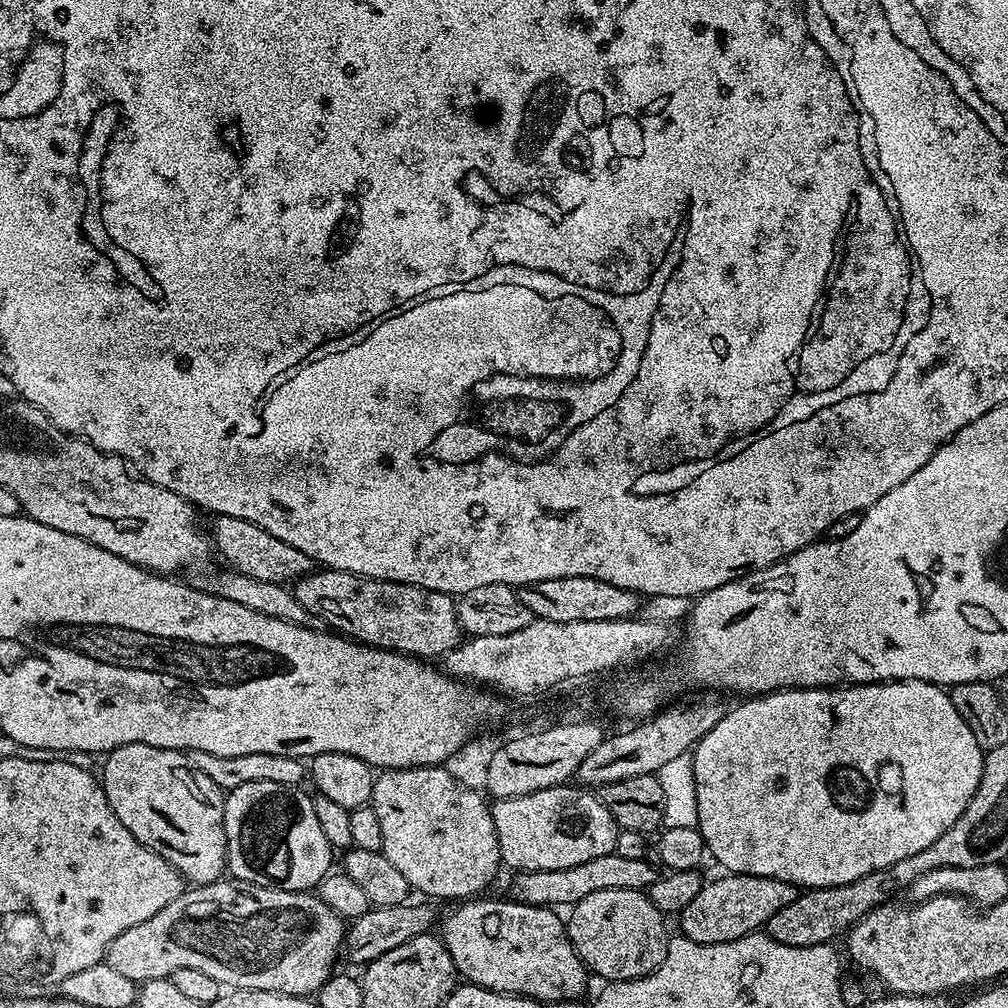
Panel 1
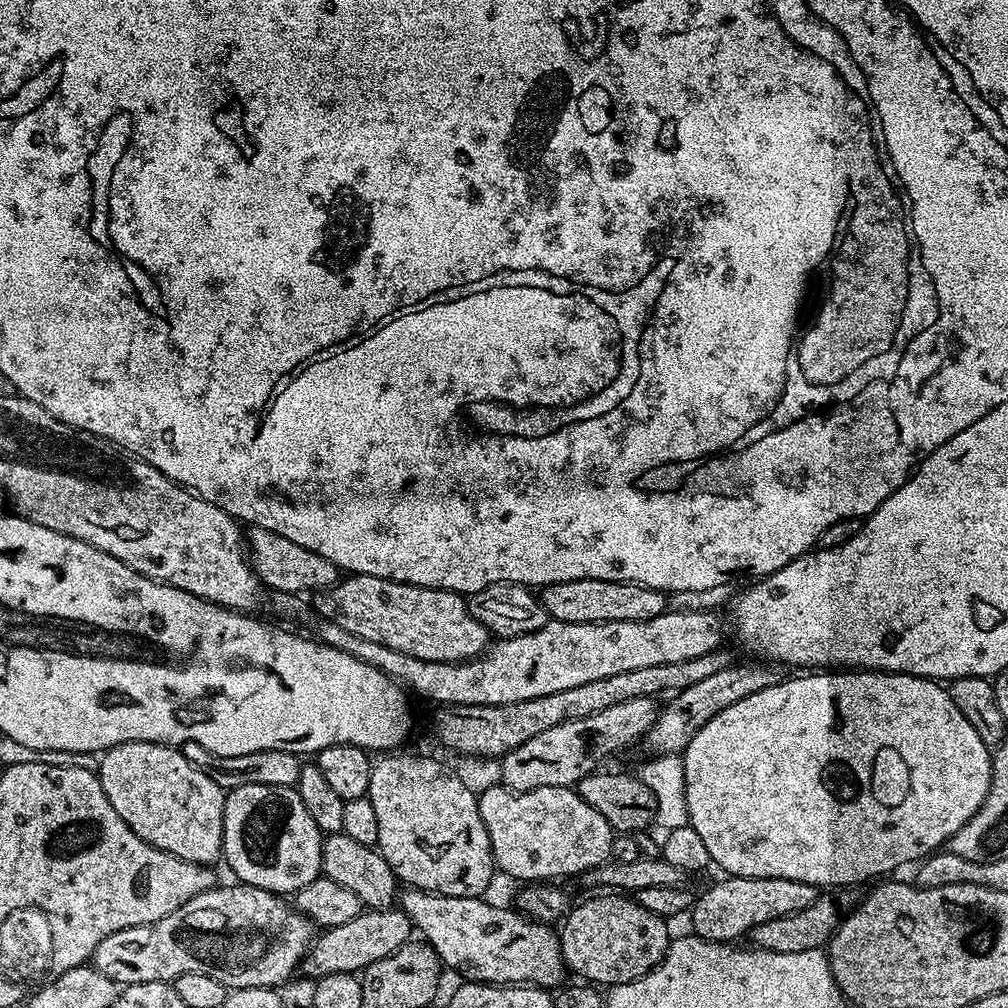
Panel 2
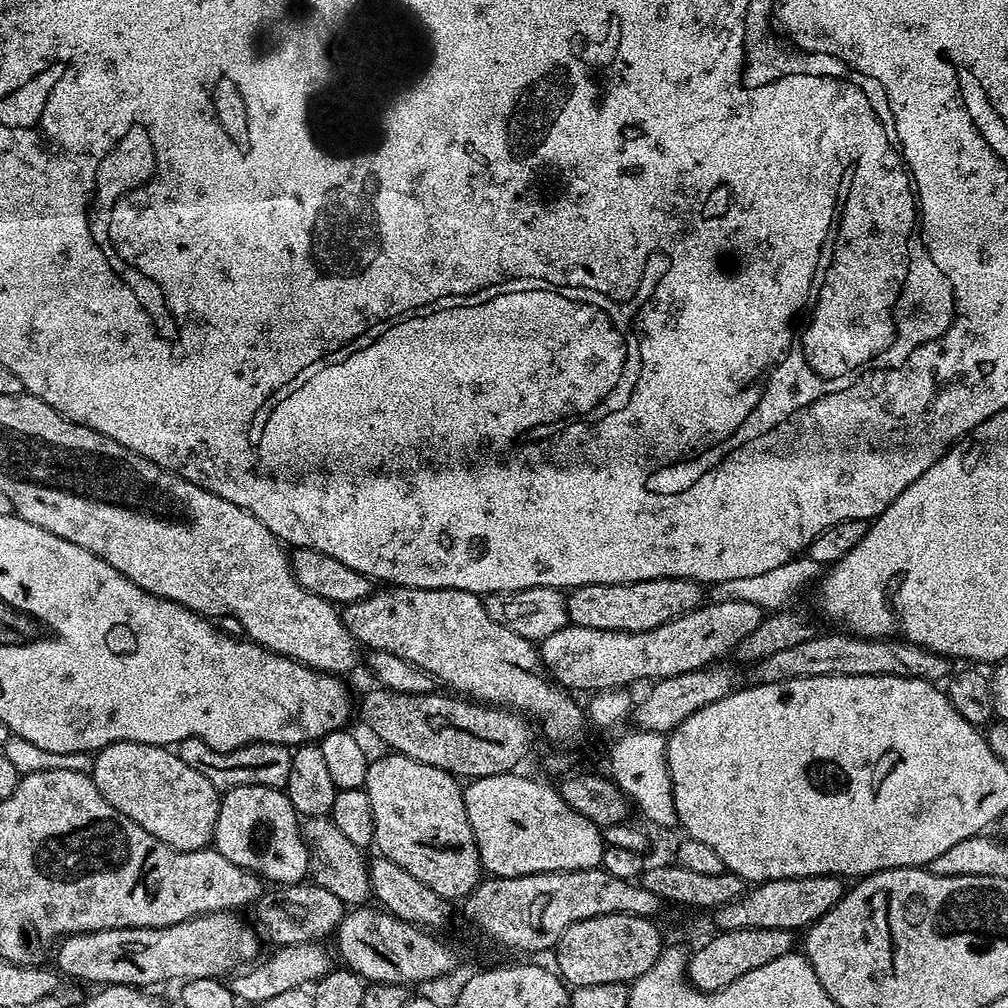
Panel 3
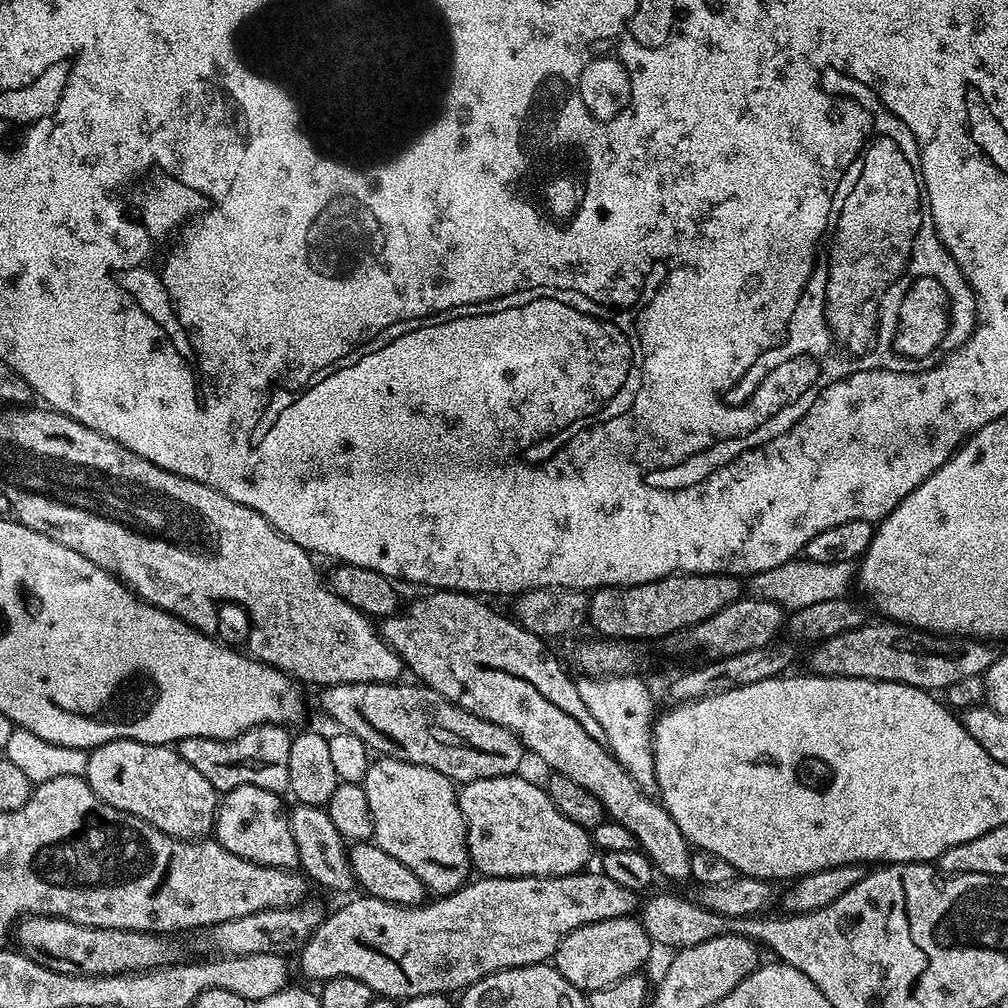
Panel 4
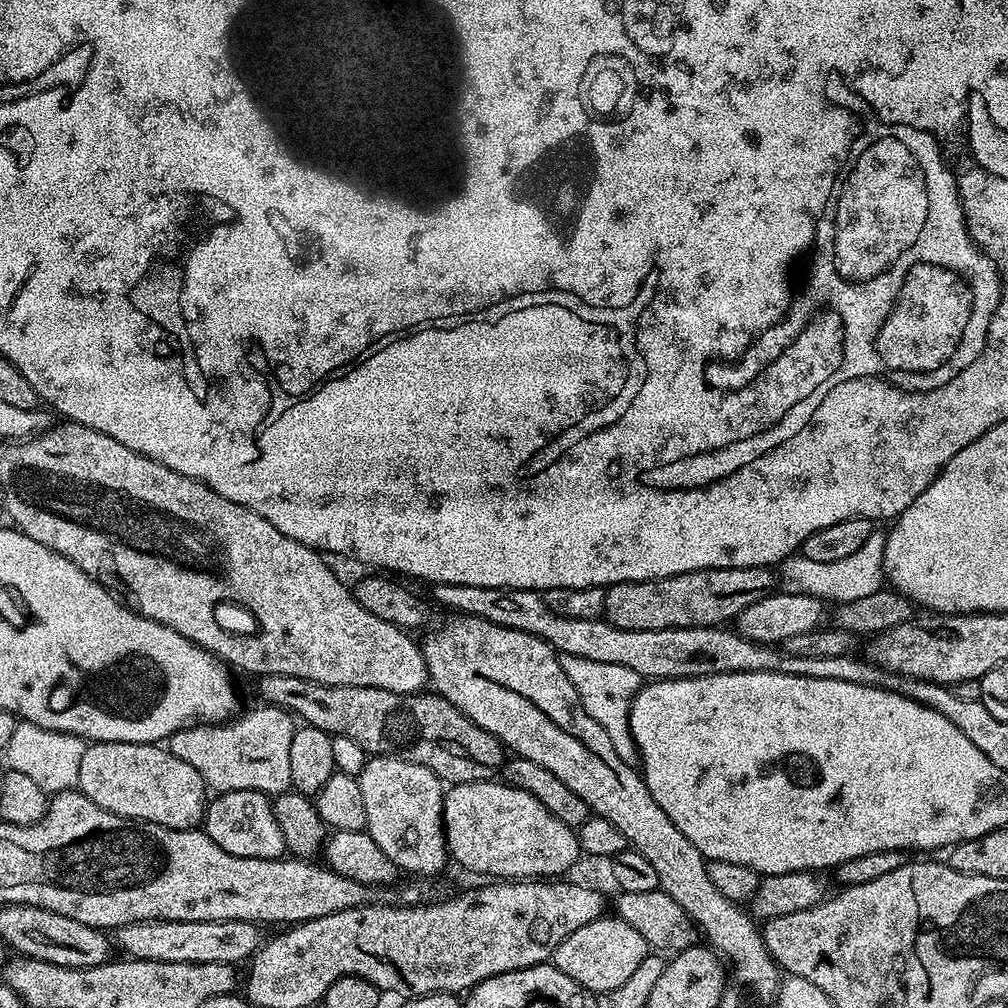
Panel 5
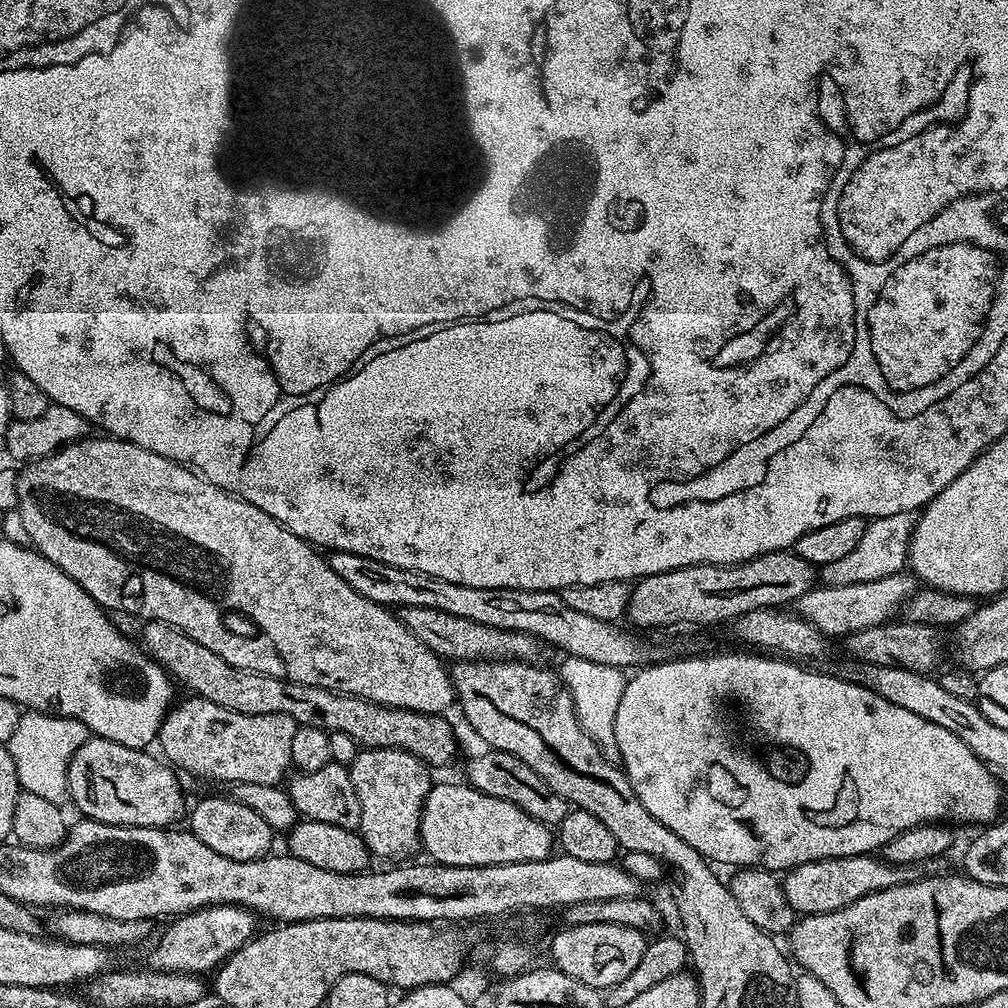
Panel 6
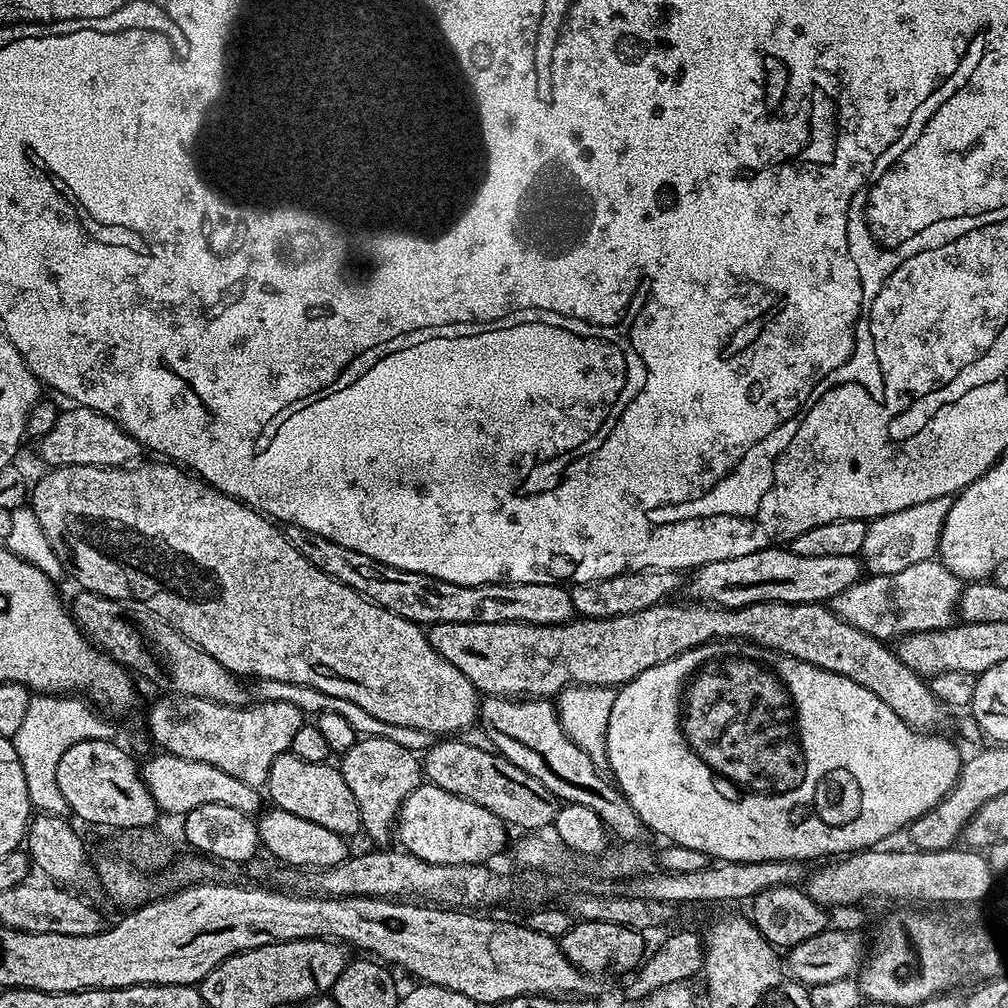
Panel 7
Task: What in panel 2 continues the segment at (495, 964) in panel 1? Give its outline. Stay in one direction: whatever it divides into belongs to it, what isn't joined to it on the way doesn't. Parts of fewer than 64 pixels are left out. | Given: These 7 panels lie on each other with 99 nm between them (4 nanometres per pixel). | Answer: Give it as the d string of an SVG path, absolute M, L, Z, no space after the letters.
M408 888L398 896L399 907L412 919L415 931L419 935L421 932L436 951L441 965L461 972L465 981L559 989L566 977L559 935L553 929L551 932L547 923L486 901L474 896L437 896L420 888Z

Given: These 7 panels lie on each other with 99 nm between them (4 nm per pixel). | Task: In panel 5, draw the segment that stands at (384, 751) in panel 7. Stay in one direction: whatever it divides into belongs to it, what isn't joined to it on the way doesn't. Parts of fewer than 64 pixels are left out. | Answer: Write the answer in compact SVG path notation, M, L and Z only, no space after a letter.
M376 754L366 762L359 777L362 802L366 806L366 829L372 841L396 864L397 869L413 872L416 876L436 876L450 864L448 839L444 836L444 794L446 785L426 766L418 766L401 756Z

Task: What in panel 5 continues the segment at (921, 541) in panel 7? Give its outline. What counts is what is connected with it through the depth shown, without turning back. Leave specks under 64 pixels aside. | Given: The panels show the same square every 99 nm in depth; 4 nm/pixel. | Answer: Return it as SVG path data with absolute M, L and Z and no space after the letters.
M873 530L870 538L862 542L862 547L854 554L849 554L839 562L814 562L802 554L793 554L778 565L778 588L781 592L790 594L804 594L810 598L818 598L833 605L854 602L854 598L866 598L866 594L874 594L885 587L884 579L884 538L885 533L880 530Z

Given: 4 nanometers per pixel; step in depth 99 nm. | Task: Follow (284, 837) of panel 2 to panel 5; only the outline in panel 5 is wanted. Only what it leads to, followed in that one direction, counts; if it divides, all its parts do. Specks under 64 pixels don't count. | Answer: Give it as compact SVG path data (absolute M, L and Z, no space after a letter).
M234 790L222 792L217 800L207 805L202 821L203 831L222 850L242 858L262 858L278 860L285 855L286 849L282 838L282 829L278 826L278 818L274 818L272 800L263 792L254 790Z

